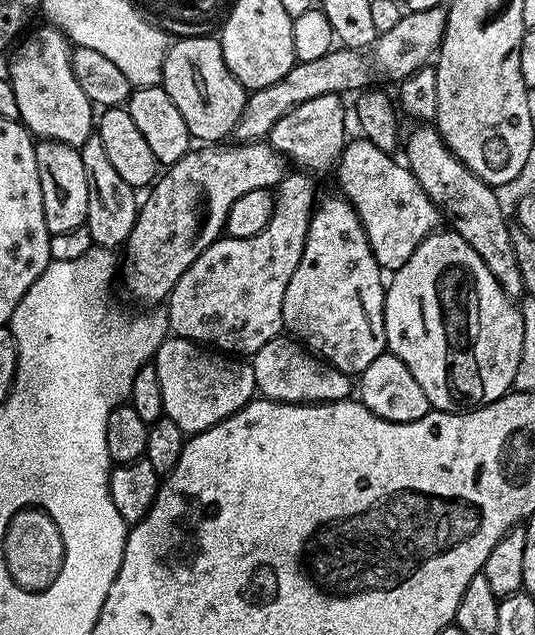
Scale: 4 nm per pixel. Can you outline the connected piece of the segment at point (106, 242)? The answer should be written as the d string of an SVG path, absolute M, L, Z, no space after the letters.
M95 134L88 136L79 151L83 158L83 170L87 174L87 218L88 228L94 245L99 248L117 250L128 241L131 230L135 226L135 218L139 211L139 196L123 177L115 171L107 158L107 150L103 150L103 142Z

